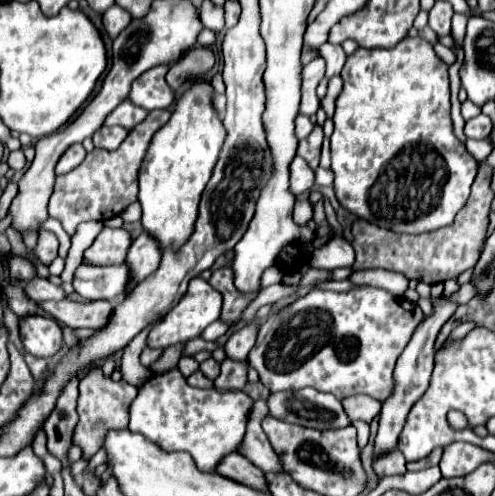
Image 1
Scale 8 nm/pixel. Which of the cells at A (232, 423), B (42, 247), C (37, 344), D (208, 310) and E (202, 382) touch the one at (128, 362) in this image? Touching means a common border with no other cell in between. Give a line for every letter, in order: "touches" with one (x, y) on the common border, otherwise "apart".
A: touches (145, 380)
B: apart
C: apart
D: touches (146, 337)
E: apart

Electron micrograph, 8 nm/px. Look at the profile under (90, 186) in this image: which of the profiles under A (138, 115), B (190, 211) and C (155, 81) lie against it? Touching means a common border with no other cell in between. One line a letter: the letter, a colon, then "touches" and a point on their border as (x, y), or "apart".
A: touches (140, 122)
B: touches (146, 151)
C: touches (160, 109)

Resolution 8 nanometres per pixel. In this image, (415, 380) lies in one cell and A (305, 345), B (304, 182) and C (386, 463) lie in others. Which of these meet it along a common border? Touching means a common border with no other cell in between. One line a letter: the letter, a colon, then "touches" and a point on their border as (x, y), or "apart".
A: touches (398, 355)
B: apart
C: touches (386, 454)

